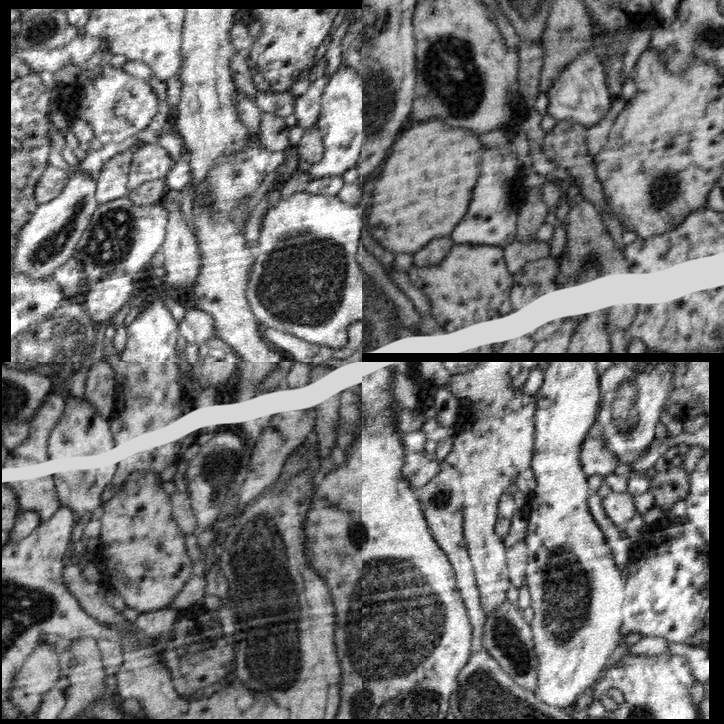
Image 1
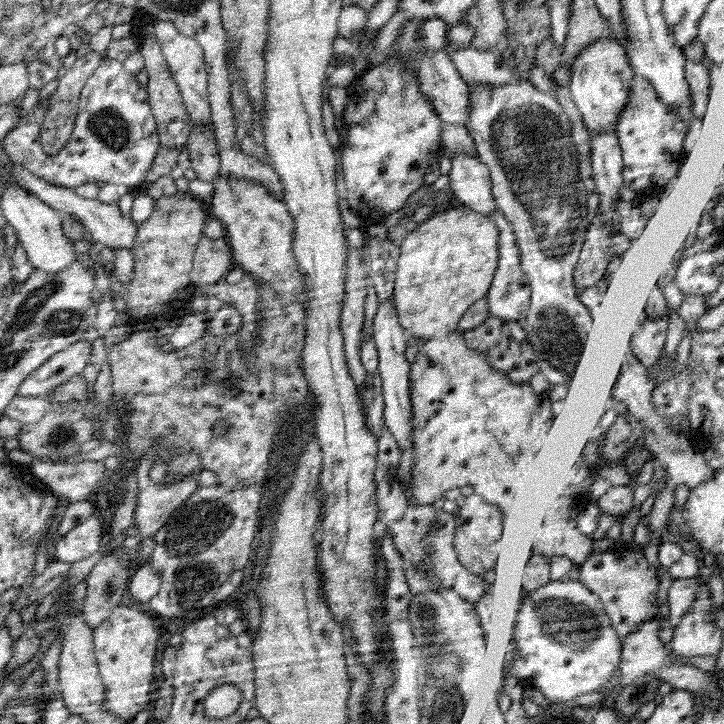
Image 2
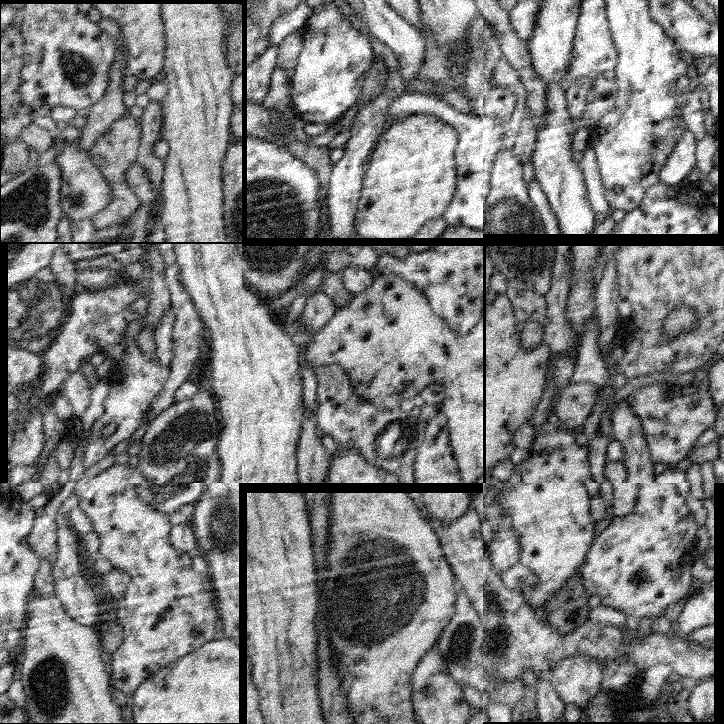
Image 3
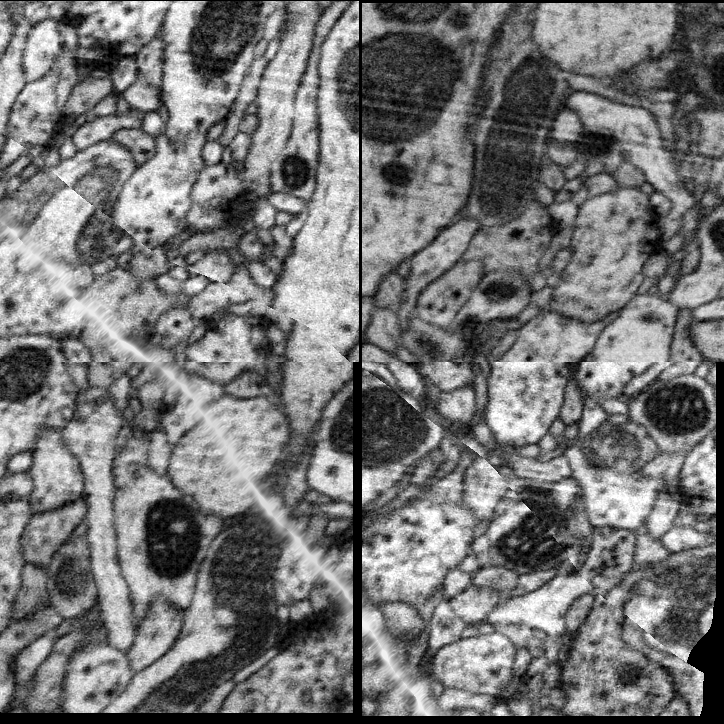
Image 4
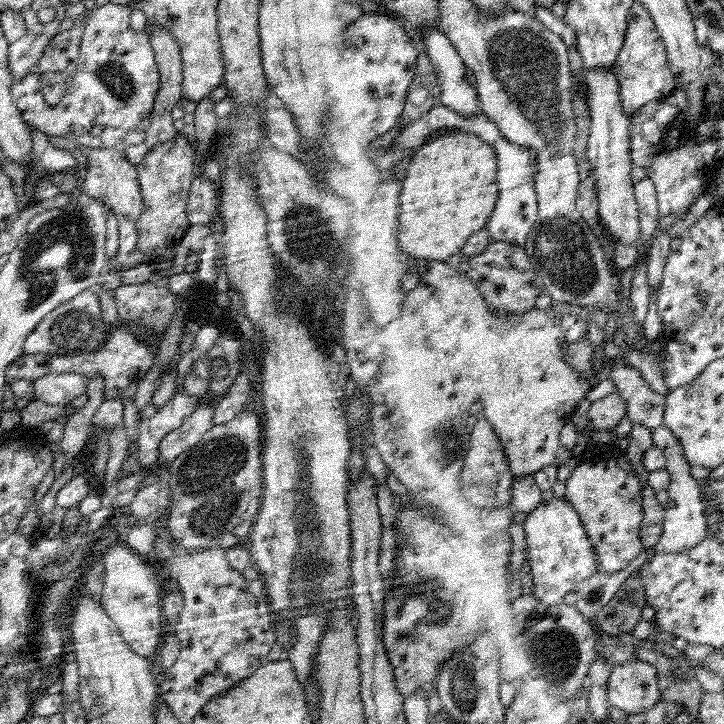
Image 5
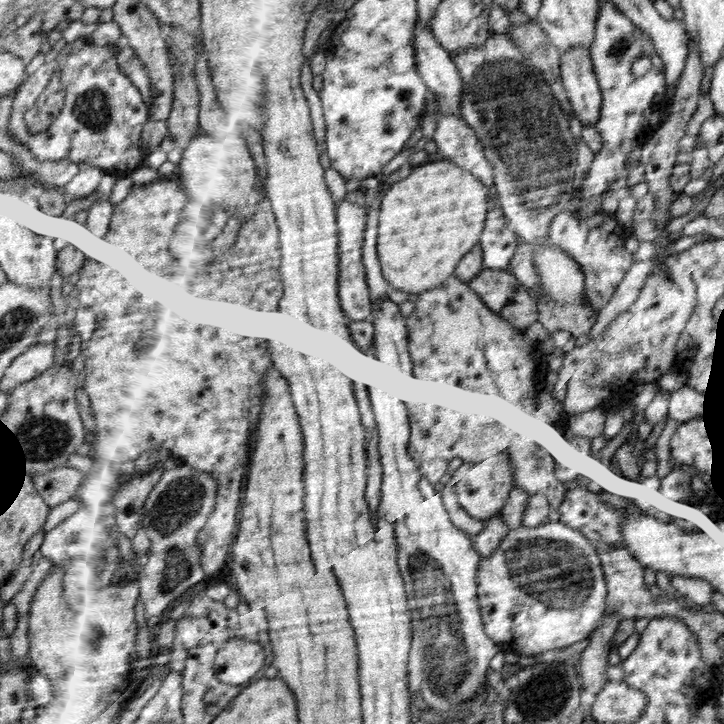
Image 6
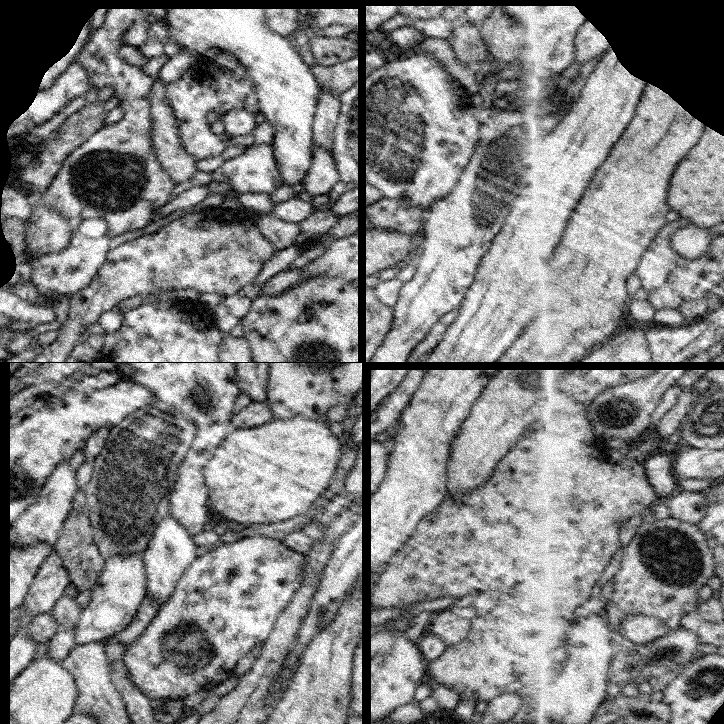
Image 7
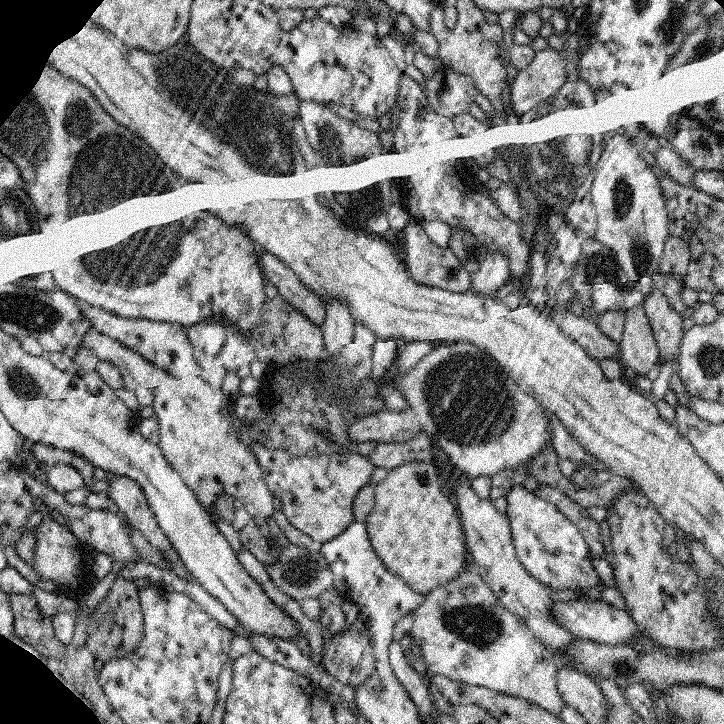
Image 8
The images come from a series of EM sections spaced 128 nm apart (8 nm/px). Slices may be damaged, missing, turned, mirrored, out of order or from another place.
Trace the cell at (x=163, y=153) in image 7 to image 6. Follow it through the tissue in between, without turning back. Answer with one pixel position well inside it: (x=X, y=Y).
(x=686, y=403)

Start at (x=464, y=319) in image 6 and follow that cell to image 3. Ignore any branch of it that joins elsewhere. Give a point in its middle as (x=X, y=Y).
(x=393, y=346)

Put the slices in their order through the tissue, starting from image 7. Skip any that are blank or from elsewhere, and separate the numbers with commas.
7, 6, 2, 5, 3, 8, 1, 4

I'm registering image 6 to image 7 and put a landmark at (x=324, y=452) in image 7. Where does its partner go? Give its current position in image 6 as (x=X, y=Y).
(x=394, y=272)

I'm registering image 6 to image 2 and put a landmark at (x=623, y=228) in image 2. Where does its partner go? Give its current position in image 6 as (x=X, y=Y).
(x=611, y=177)

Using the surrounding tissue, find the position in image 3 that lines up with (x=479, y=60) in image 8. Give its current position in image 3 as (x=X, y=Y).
(x=23, y=426)

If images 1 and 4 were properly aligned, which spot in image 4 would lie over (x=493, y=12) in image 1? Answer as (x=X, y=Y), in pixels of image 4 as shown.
(x=108, y=587)

